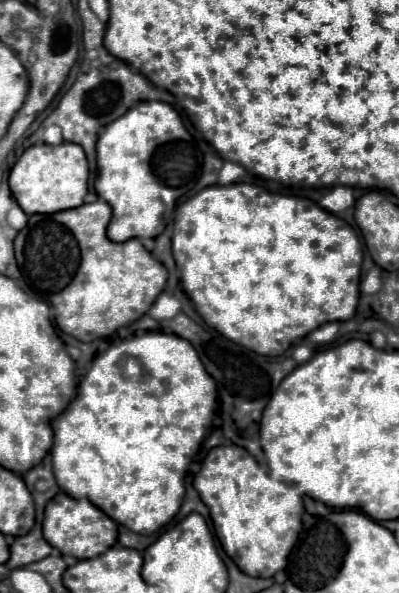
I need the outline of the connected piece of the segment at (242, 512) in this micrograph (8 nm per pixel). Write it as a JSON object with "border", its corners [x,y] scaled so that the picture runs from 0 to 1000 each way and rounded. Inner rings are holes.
{"border":[[[551,750],[516,767],[506,794],[486,808],[486,825],[526,858],[556,926],[591,943],[612,966],[682,973],[717,956],[727,926],[749,909],[762,865],[757,838],[727,818],[687,811],[652,794],[617,757]]]}

